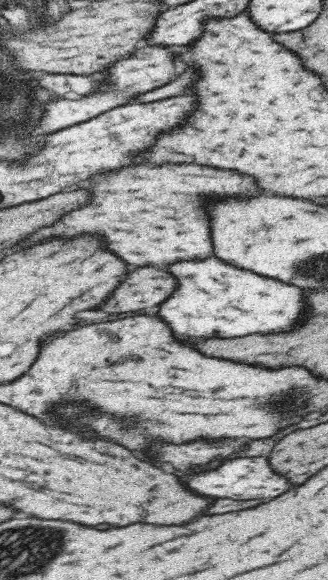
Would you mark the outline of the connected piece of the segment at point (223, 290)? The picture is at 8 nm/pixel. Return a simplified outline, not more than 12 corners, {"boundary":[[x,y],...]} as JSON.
{"boundary":[[218,258],[168,266],[176,334],[292,330],[304,294]]}

